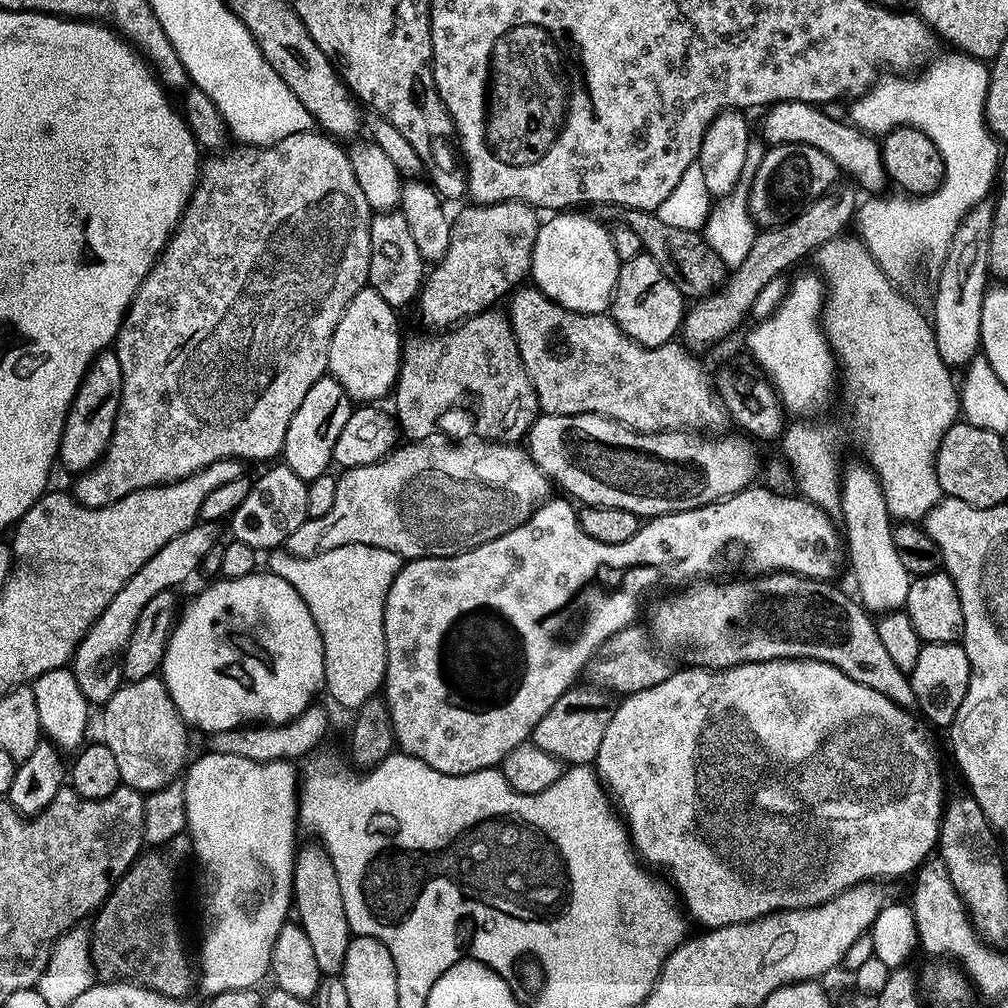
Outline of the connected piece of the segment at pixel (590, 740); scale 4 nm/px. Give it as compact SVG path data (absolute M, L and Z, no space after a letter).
M573 686L563 692L546 710L546 714L534 726L530 737L531 743L538 746L538 750L546 750L546 754L554 754L564 766L588 766L595 761L598 746L602 746L602 738L606 734L606 726L610 726L610 718L614 711L613 701L607 691L595 686L580 688Z

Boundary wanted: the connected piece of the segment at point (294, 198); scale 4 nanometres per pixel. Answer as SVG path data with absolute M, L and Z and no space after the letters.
M309 130L309 131L306 131L306 132L295 132L295 133L294 133L294 134L290 134L290 135L289 135L289 136L287 136L287 137L286 137L286 138L282 138L282 139L281 139L281 140L280 140L280 141L278 141L278 142L277 142L277 143L276 143L276 144L270 144L270 145L267 145L267 146L236 146L236 149L234 149L234 150L233 150L233 152L228 152L228 151L229 151L229 150L224 150L224 151L221 151L221 152L220 152L220 153L219 153L219 154L212 154L212 155L209 155L209 156L208 156L208 157L207 157L207 159L205 159L205 160L204 160L204 161L203 161L203 163L201 163L201 165L200 165L200 179L199 179L199 180L197 180L197 182L196 182L196 188L195 188L195 189L194 189L194 191L192 191L192 196L191 196L191 197L190 197L190 198L189 198L189 200L188 200L188 205L187 205L187 206L186 206L186 207L184 207L184 212L183 212L183 213L182 213L182 215L181 215L181 216L180 216L180 221L179 221L179 222L178 222L178 226L177 226L177 227L176 227L176 229L175 229L175 230L174 230L174 231L173 231L173 232L172 232L172 236L171 236L171 238L169 238L169 240L168 240L168 244L167 244L167 246L166 246L166 247L164 247L164 249L163 249L163 250L162 250L162 254L161 254L161 255L160 255L160 256L159 256L159 257L158 257L158 258L157 258L157 259L156 259L156 261L155 261L155 262L154 262L154 266L153 266L153 267L152 267L152 269L151 269L151 270L150 270L150 274L146 274L146 278L145 278L145 279L144 279L144 281L143 281L143 282L142 282L142 286L138 286L138 290L137 290L137 291L136 291L136 293L135 293L135 294L134 294L134 298L133 298L133 299L132 299L132 301L131 301L131 302L130 302L130 306L129 306L129 307L128 307L128 312L127 312L127 313L126 313L126 314L125 314L125 315L124 315L124 320L123 320L123 321L122 321L122 323L121 323L121 324L120 324L120 329L119 329L119 330L118 330L118 334L117 334L117 335L116 335L116 339L115 339L115 341L114 341L114 351L115 351L115 354L116 354L116 357L117 357L117 358L118 358L118 366L122 366L122 394L121 394L121 395L120 395L120 405L119 405L119 406L118 406L118 414L117 414L117 415L116 415L116 421L115 421L115 422L114 422L114 430L113 430L113 431L112 431L112 433L111 433L111 434L110 434L110 442L109 442L109 443L108 443L108 445L107 445L107 446L106 446L106 450L105 450L105 451L104 451L104 456L103 456L103 457L102 457L102 458L101 458L101 460L99 460L99 461L98 461L98 462L97 462L97 464L95 464L95 466L93 466L93 467L92 467L92 468L89 468L89 469L88 469L88 471L87 471L87 472L82 472L82 473L79 473L79 475L77 475L77 476L76 476L76 477L75 477L75 480L76 480L76 485L74 485L74 486L73 486L73 488L70 488L70 492L71 492L71 495L72 495L72 496L73 496L73 497L74 497L74 498L75 498L75 500L76 500L76 501L78 501L78 502L79 502L79 503L80 503L80 504L81 504L81 505L82 505L82 506L86 506L86 507L87 507L87 508L101 508L101 507L102 507L102 506L110 506L110 505L111 505L111 504L113 504L113 503L114 503L114 502L118 502L118 498L126 498L126 494L134 494L134 490L142 490L142 489L143 489L143 488L149 488L149 487L150 487L150 486L158 486L158 485L159 485L159 484L173 484L173 483L174 483L174 481L176 481L176 480L181 480L181 479L182 479L182 478L186 478L186 477L187 477L187 476L189 476L189 475L190 475L190 474L194 474L194 473L195 473L195 472L197 472L197 471L198 471L198 470L202 470L202 469L203 469L203 468L205 468L205 467L206 467L206 466L210 466L210 465L211 465L211 464L213 464L213 463L214 463L214 462L218 462L218 461L219 461L219 460L238 460L238 461L241 461L241 462L249 462L249 461L248 461L248 460L268 460L268 461L264 461L264 462L272 462L272 461L275 461L275 460L276 460L276 459L277 459L277 457L279 457L279 456L280 456L280 455L281 455L281 453L283 453L283 450L284 450L284 443L285 443L285 442L286 442L286 429L288 429L288 427L290 427L290 418L294 418L294 410L298 410L298 406L302 406L302 398L306 398L306 393L308 393L308 392L309 392L309 391L310 391L310 386L314 386L314 382L318 382L318 381L319 381L319 380L321 380L321 378L322 378L322 377L323 377L323 376L324 376L324 375L326 375L326 373L327 373L327 372L328 372L328 371L329 371L329 369L328 369L328 355L329 355L329 354L330 354L330 342L331 342L331 339L332 339L332 337L334 337L334 330L335 330L335 327L336 327L336 326L338 326L338 322L339 322L339 319L340 319L340 318L342 318L342 314L343 314L343 311L344 311L344 310L346 310L346 308L347 308L347 304L348 304L348 303L350 303L350 301L351 301L351 299L352 299L352 298L354 298L354 296L355 296L355 295L356 295L356 294L358 294L358 292L359 292L359 291L362 291L362 289L363 289L363 288L364 288L364 287L365 287L365 286L366 286L366 285L367 285L367 282L368 282L368 267L369 267L369 266L370 266L370 226L371 226L371 225L372 225L372 218L373 218L373 215L374 215L374 213L373 213L373 210L372 210L372 208L371 208L371 206L370 206L370 205L368 205L368 203L367 203L367 202L366 202L366 194L362 194L362 186L358 186L358 178L354 178L354 170L353 170L353 169L352 169L352 167L351 167L351 166L350 166L350 162L349 162L349 161L348 161L348 153L347 153L347 151L345 151L345 149L344 149L344 148L343 148L343 147L342 147L342 148L341 148L341 149L340 149L340 148L339 148L339 146L338 146L338 145L336 145L336 144L339 144L339 143L337 143L337 141L336 141L336 140L335 140L335 139L333 139L333 137L331 137L331 136L329 136L329 135L327 135L327 134L325 134L325 133L323 133L323 132L321 132L321 131L319 131L319 130Z

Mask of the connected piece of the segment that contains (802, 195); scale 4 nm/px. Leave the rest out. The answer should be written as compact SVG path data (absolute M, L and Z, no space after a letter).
M778 144L764 153L748 190L748 213L761 229L777 228L831 192L838 169L822 150L805 144Z

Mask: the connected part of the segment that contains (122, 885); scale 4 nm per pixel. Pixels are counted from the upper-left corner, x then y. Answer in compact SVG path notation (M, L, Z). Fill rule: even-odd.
M148 850L137 856L136 861L113 883L104 903L95 910L90 920L89 954L92 971L101 981L137 984L163 996L182 1000L197 983L198 972L193 957L192 960L188 957L188 944L176 917L176 872L171 862L156 852L159 851Z

